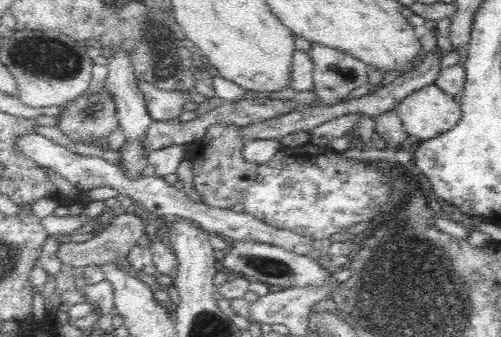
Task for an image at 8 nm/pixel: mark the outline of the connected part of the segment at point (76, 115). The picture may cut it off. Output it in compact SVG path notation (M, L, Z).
M104 86L95 94L84 92L56 114L54 126L74 144L98 146L120 127L114 97Z

